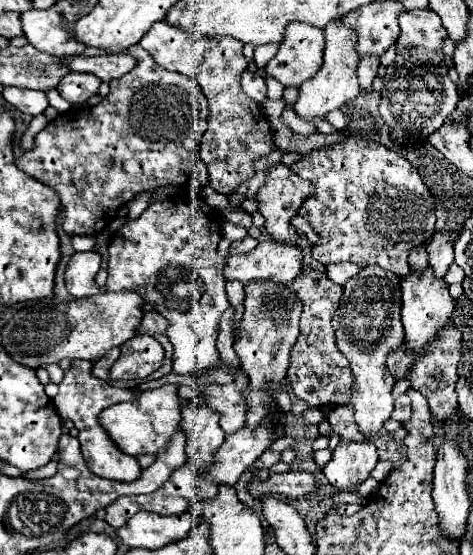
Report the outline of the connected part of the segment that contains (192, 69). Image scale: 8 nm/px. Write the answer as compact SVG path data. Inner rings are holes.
M166 19L156 21L148 33L140 39L140 45L150 53L150 57L164 69L168 71L176 71L182 75L188 75L190 79L194 79L200 87L204 97L208 99L208 129L202 135L202 143L200 143L200 157L208 167L208 175L210 175L210 187L218 193L234 193L242 183L246 183L252 175L254 175L254 163L256 159L260 159L262 155L268 155L270 151L276 149L274 139L272 139L272 129L270 129L270 121L266 119L266 115L262 115L262 107L252 101L240 87L240 75L246 69L248 61L242 55L242 43L232 39L232 37L200 37L194 35L190 29L180 29L174 27L172 23L168 23Z

